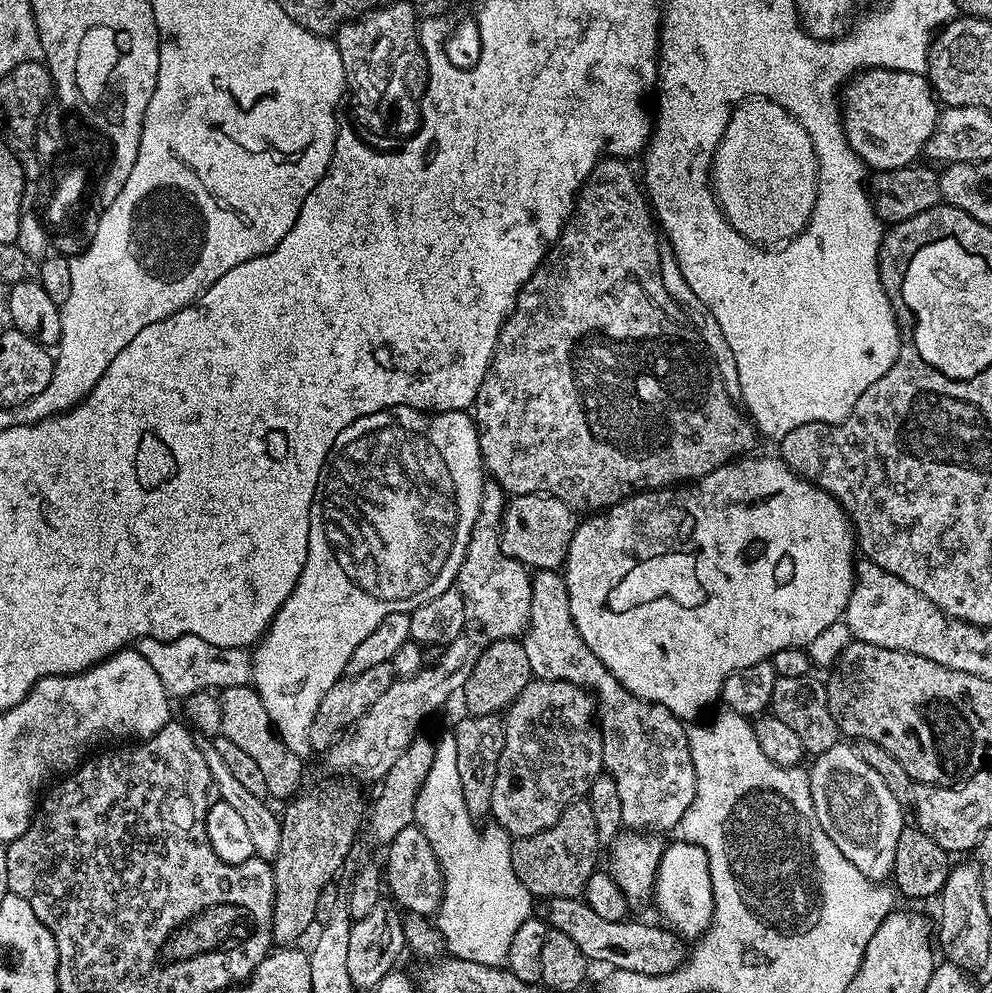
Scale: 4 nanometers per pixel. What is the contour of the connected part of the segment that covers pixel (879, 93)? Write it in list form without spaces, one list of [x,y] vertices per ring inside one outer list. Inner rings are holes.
[[[866,68],[848,81],[842,92],[842,119],[844,133],[855,152],[869,169],[889,172],[895,168],[907,168],[917,155],[923,153],[930,134],[934,134],[938,101],[927,75],[919,72],[899,72],[885,68]]]

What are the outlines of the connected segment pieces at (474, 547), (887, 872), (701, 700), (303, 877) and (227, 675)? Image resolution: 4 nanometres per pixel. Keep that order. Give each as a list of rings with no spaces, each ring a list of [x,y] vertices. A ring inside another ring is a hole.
[[[488,482],[484,485],[484,497],[466,546],[460,568],[456,571],[455,587],[460,589],[468,620],[484,628],[489,641],[515,640],[523,637],[528,630],[530,618],[530,594],[532,593],[532,576],[514,558],[504,554],[500,545],[500,525],[504,522],[506,493],[499,484]]]
[[[841,742],[835,744],[830,750],[826,750],[820,756],[811,761],[812,768],[808,772],[810,782],[810,794],[814,798],[814,810],[822,830],[830,834],[830,842],[866,874],[866,878],[877,882],[889,879],[894,870],[894,854],[898,851],[898,838],[906,826],[902,801],[882,782],[882,774],[878,770],[870,770],[866,762],[862,762],[859,751],[851,743]]]
[[[756,456],[751,458],[737,458],[727,464],[723,464],[721,468],[715,468],[710,474],[706,474],[700,480],[685,483],[683,486],[673,486],[670,488],[662,488],[650,492],[639,492],[638,495],[632,496],[628,500],[618,502],[614,507],[607,510],[601,510],[595,514],[589,515],[587,518],[581,519],[577,523],[572,541],[568,547],[568,557],[564,559],[562,565],[562,575],[564,584],[568,588],[568,601],[570,602],[570,614],[574,626],[578,630],[578,634],[582,638],[582,642],[586,642],[586,646],[593,652],[596,657],[608,668],[612,673],[612,677],[631,692],[640,700],[648,700],[651,704],[661,704],[666,706],[666,710],[670,710],[670,714],[674,714],[679,720],[692,722],[697,719],[700,708],[704,708],[707,704],[717,703],[720,700],[720,691],[726,682],[726,678],[735,672],[746,670],[746,666],[754,666],[763,660],[771,660],[774,654],[778,654],[778,650],[786,650],[787,648],[807,648],[810,642],[814,642],[814,638],[818,638],[818,634],[822,634],[822,630],[826,630],[826,626],[837,623],[843,617],[848,599],[852,593],[854,583],[854,559],[852,555],[857,555],[858,541],[856,533],[853,529],[851,519],[844,507],[839,504],[828,492],[823,492],[817,484],[811,484],[809,480],[804,480],[793,468],[788,467],[783,460],[772,456]]]
[[[332,780],[313,792],[305,791],[295,798],[287,801],[288,809],[282,812],[280,829],[282,842],[272,864],[274,874],[274,910],[272,911],[272,943],[276,946],[292,946],[296,939],[311,925],[317,923],[315,910],[318,905],[318,896],[322,888],[333,883],[356,840],[356,835],[361,835],[362,825],[366,820],[366,800],[352,784],[343,784],[340,780]]]
[[[179,636],[173,640],[142,638],[134,645],[135,651],[150,662],[154,674],[162,678],[162,686],[169,697],[185,698],[195,692],[247,688],[252,683],[252,657],[243,648],[223,648],[197,636]]]

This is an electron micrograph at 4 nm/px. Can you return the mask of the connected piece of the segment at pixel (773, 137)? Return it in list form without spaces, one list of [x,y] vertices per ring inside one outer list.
[[[747,92],[744,96],[736,96],[727,103],[724,128],[718,130],[716,144],[710,146],[706,172],[710,175],[710,186],[716,203],[723,210],[727,220],[734,226],[734,230],[738,230],[753,245],[776,246],[795,239],[807,228],[810,214],[813,213],[816,204],[820,204],[820,168],[824,168],[824,164],[820,164],[820,152],[816,152],[816,140],[812,140],[812,132],[808,132],[808,124],[804,124],[804,120],[800,120],[800,116],[796,116],[796,112],[792,112],[792,108],[788,108],[788,104],[780,104],[780,100],[776,100],[776,96],[767,96],[764,92]]]

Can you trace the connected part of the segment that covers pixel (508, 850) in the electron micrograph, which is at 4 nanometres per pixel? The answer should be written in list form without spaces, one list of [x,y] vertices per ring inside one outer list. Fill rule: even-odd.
[[[448,734],[436,744],[434,766],[430,766],[430,774],[426,774],[426,782],[420,787],[414,821],[415,827],[426,834],[426,842],[430,842],[444,875],[444,897],[434,923],[451,955],[502,968],[508,963],[510,941],[518,926],[533,915],[534,897],[514,874],[513,837],[495,822],[481,832],[475,823],[458,776],[456,737]]]

